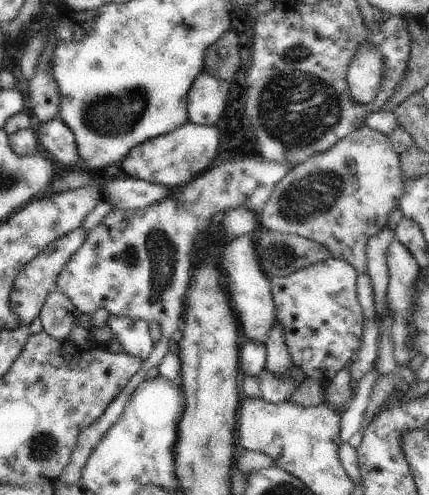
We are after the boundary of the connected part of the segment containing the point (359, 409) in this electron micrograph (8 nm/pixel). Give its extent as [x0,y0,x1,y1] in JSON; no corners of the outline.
[340,360,378,442]

